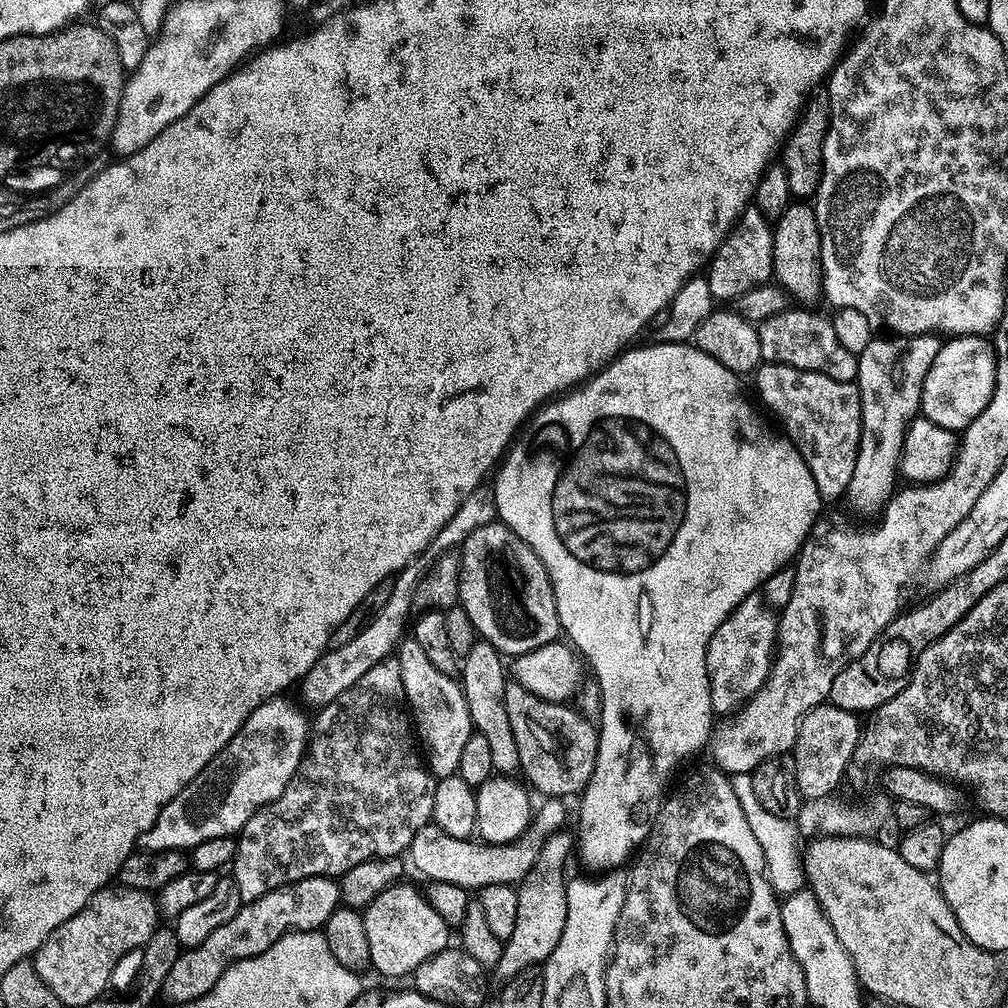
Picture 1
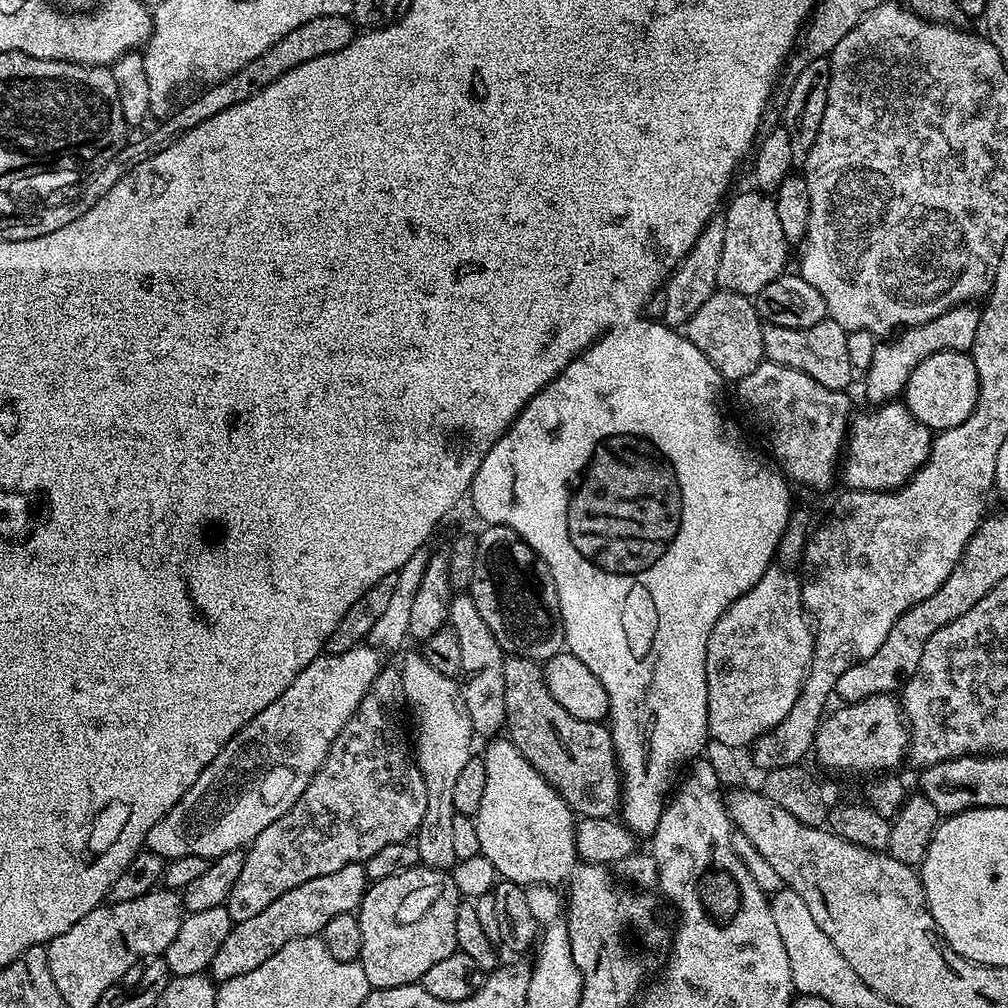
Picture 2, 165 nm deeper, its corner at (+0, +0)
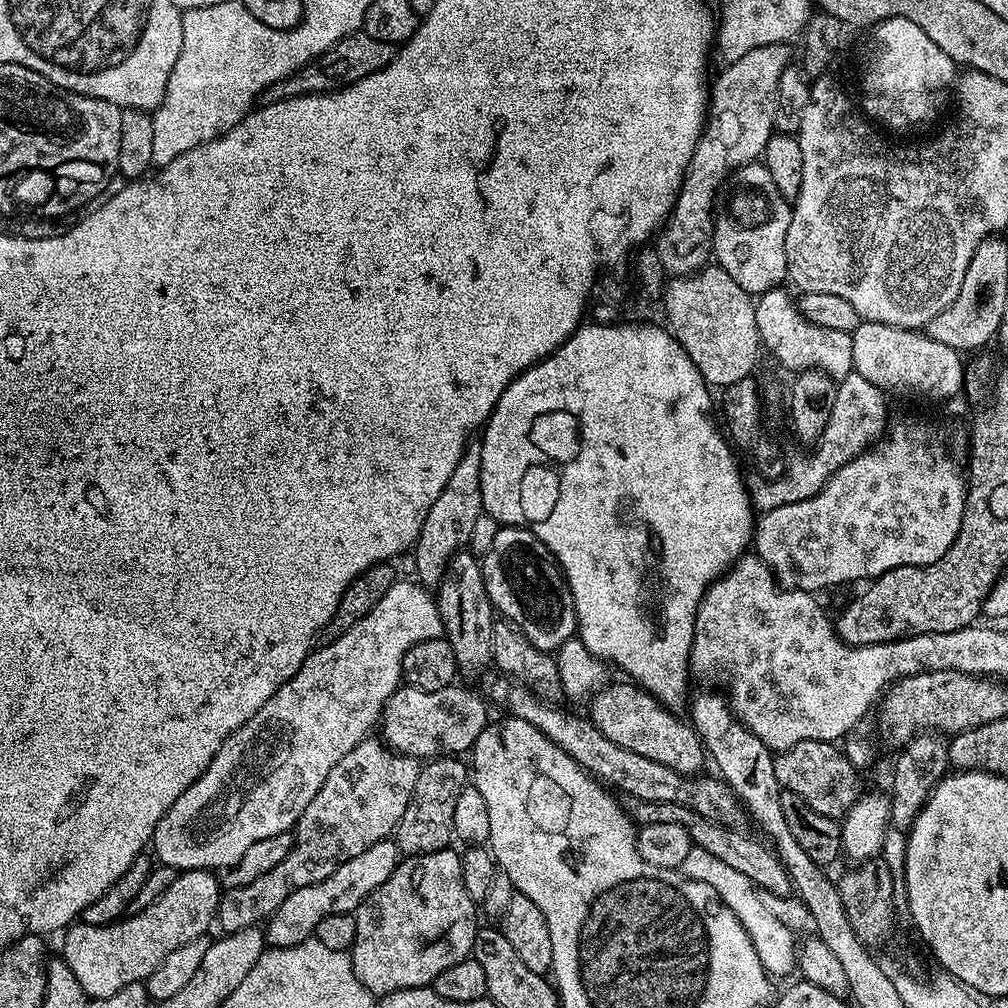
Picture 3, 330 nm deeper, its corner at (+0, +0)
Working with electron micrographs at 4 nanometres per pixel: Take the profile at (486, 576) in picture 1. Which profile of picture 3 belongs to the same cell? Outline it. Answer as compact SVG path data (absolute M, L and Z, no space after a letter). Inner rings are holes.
M501 526L490 550L482 557L482 567L486 594L490 598L493 609L518 630L522 630L522 634L526 634L526 638L530 638L530 642L534 642L538 650L549 654L555 653L567 640L577 635L576 607L572 592L566 587L566 581L559 564L552 556L552 551L531 530Z

